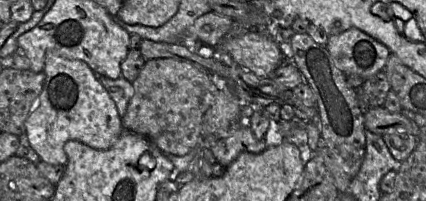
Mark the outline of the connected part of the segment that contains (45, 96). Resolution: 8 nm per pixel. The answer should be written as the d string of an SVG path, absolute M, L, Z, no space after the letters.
M47 51L43 72L46 75L38 103L25 120L29 143L40 159L66 166L64 145L76 140L97 150L109 149L124 131L115 102L100 84L97 74L81 60L65 58Z

